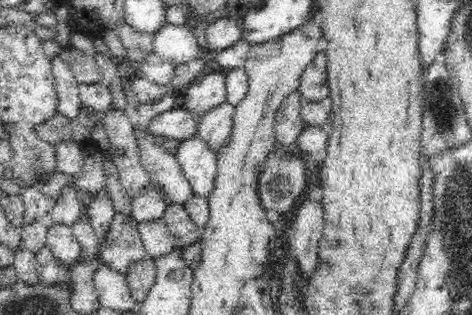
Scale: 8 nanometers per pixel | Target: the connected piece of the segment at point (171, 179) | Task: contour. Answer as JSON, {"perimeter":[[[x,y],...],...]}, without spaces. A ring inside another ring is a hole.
{"perimeter":[[[135,124],[135,138],[140,148],[140,161],[146,168],[151,181],[159,184],[158,189],[164,193],[164,201],[171,204],[182,204],[194,194],[188,179],[183,176],[180,164],[174,154],[164,151],[156,145],[151,132],[138,128]]]}

